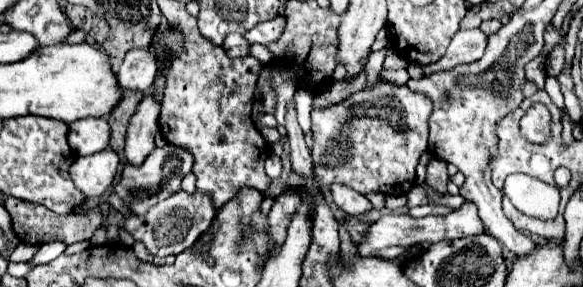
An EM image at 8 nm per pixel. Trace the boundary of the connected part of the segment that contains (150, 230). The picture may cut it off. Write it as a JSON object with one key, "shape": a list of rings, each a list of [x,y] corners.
{"shape":[[[179,191],[177,195],[151,207],[147,215],[143,217],[131,215],[129,219],[125,219],[125,231],[129,231],[135,241],[143,243],[151,255],[167,257],[167,255],[179,255],[189,247],[193,247],[193,243],[203,235],[203,231],[209,229],[213,217],[215,207],[209,195],[203,195],[199,191],[195,195],[187,195],[185,191]]]}

